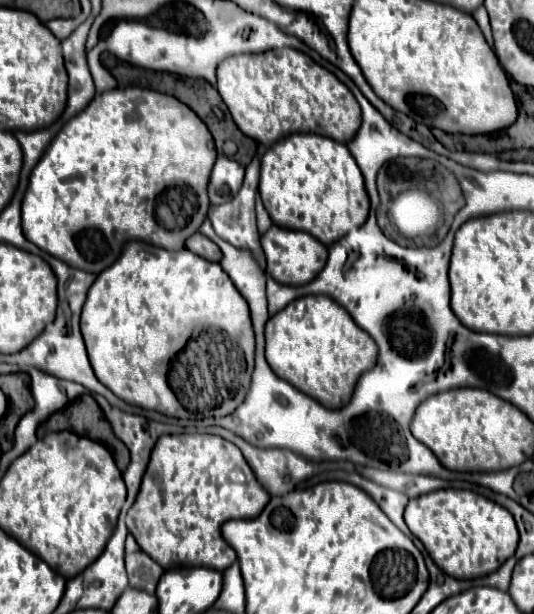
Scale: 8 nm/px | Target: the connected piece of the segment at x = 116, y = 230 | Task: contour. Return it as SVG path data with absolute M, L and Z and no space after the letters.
M140 87L104 91L104 93L96 95L84 111L80 111L70 121L66 121L66 125L58 131L58 135L46 147L46 153L42 155L38 165L32 169L28 189L26 189L26 195L22 199L22 223L24 223L22 231L24 231L24 237L28 241L32 241L36 247L40 247L42 251L66 261L70 267L90 271L90 273L100 273L102 269L110 267L118 259L122 247L134 239L146 241L150 245L164 247L170 251L184 249L186 237L194 235L206 217L206 211L208 211L206 185L208 185L210 169L212 169L214 161L216 161L216 149L214 149L214 141L212 141L208 127L196 117L196 113L192 109L188 109L176 97L170 97L170 95L152 91L152 89L140 89Z

